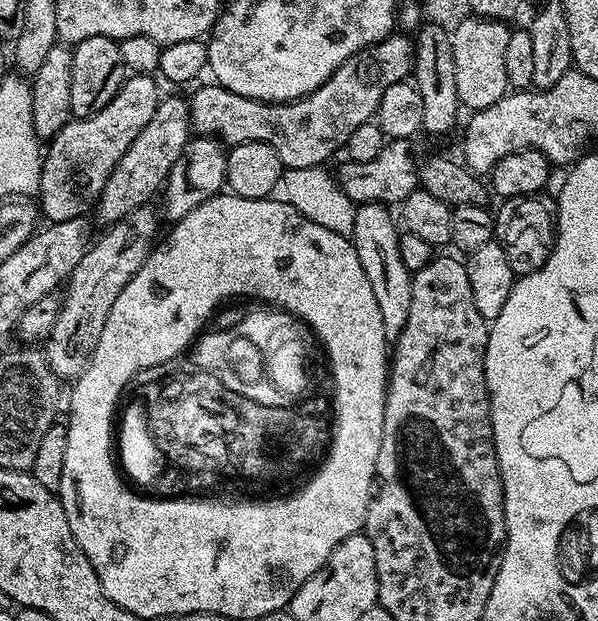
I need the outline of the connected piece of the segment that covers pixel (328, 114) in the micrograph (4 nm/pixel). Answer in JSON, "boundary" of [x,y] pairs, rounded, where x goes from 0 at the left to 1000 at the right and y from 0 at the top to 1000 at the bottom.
{"boundary":[[[656,53],[629,74],[577,97],[537,142],[495,164],[438,164],[365,135],[339,138],[316,158],[321,211],[333,219],[358,219],[381,237],[411,229],[450,232],[483,274],[540,267],[579,237],[590,206],[625,192],[644,142],[676,130],[689,118],[694,77],[686,60],[667,53]]]}

